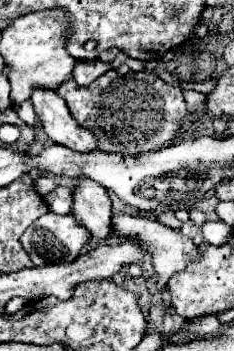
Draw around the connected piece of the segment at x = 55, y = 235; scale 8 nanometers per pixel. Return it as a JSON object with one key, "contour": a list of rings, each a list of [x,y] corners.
{"contour":[[[46,213],[36,219],[20,237],[22,247],[28,251],[34,265],[52,265],[52,263],[72,263],[84,249],[88,241],[88,231],[76,223],[74,215],[58,215]]]}

